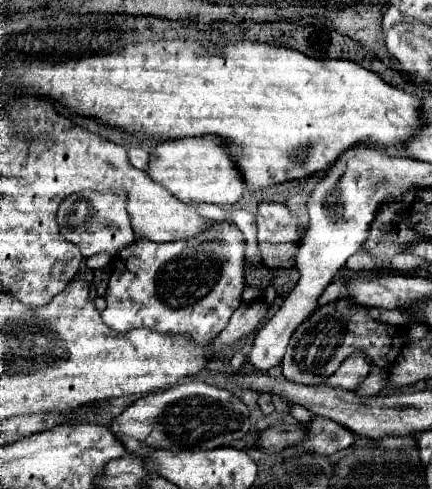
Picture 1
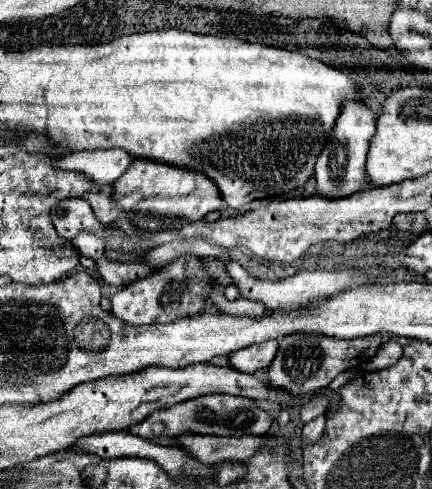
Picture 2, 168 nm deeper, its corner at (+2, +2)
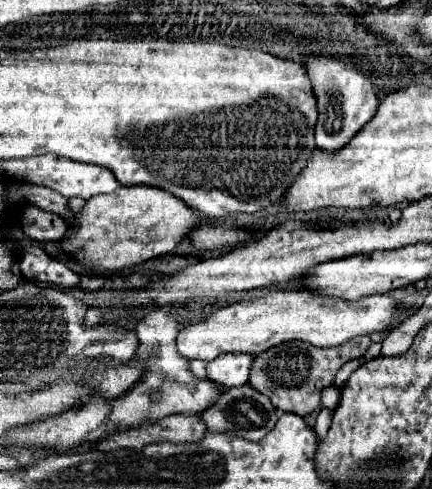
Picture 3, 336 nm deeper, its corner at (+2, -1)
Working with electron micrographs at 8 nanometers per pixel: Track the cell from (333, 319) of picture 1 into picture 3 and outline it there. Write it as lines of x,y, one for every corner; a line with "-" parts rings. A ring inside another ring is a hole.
365,335
353,337
351,341
329,349
313,347
305,341
285,341
281,345
275,345
273,349
267,349
265,353
255,355
249,373
249,385
265,393
273,401
273,405
277,405
277,409
295,415
309,415
321,407
321,391
333,385
339,367
351,359
363,357
369,345
371,339

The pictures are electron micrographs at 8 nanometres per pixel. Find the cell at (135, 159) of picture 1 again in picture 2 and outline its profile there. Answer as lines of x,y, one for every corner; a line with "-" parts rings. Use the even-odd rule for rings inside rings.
111,148
111,150
83,150
83,152
71,152
63,156
57,166
79,170
85,176
89,176
97,184
111,184
119,176
127,172
127,168
135,162
135,156
125,152
123,148

